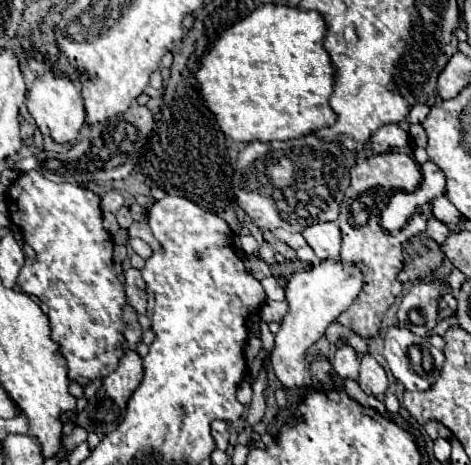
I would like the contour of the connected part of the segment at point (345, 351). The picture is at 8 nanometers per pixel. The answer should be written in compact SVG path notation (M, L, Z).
M349 342L337 344L337 352L335 352L335 360L333 360L333 370L341 378L357 380L357 374L359 374L359 356L357 356L355 348Z

